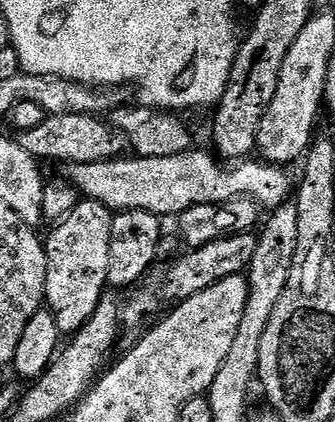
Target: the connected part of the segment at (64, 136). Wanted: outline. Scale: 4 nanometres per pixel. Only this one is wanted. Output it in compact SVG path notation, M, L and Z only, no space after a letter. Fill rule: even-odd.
M57 114L45 118L34 130L18 133L19 145L40 162L61 160L62 165L105 162L122 157L125 141L106 119L85 114Z

